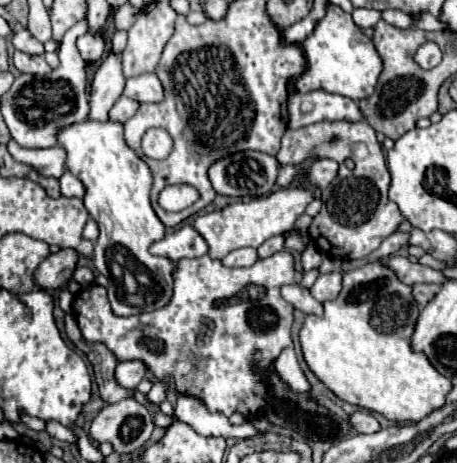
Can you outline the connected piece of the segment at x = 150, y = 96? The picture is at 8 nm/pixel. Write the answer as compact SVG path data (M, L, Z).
M141 74L127 80L123 94L129 98L135 98L141 104L143 102L155 104L163 100L163 86L155 74Z

